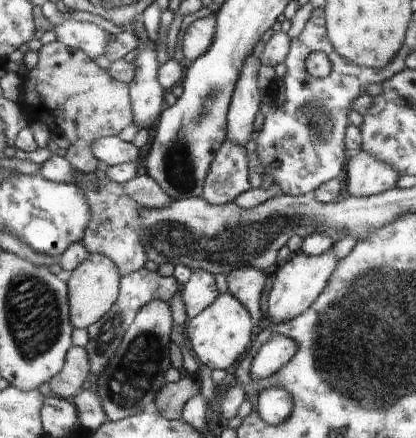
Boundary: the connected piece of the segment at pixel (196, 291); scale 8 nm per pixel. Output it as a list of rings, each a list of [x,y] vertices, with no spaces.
[[[199,269],[191,271],[191,277],[187,279],[187,283],[181,289],[183,305],[187,311],[187,321],[197,317],[219,297],[213,277],[215,275],[211,275],[209,271],[199,271]]]

